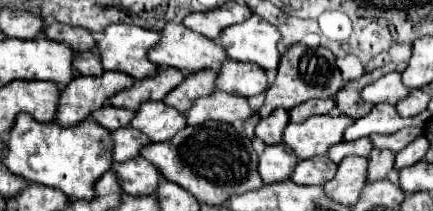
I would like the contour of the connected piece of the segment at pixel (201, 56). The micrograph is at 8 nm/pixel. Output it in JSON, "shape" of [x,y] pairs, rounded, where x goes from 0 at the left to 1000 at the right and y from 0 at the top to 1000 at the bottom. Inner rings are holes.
{"shape":[[[386,114],[372,152],[372,209],[344,237],[344,275],[367,313],[400,313],[418,341],[506,322],[524,256],[497,190],[441,152],[423,114]]]}

